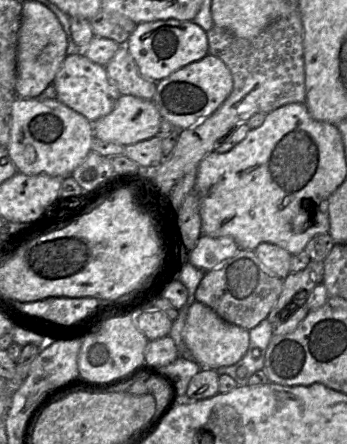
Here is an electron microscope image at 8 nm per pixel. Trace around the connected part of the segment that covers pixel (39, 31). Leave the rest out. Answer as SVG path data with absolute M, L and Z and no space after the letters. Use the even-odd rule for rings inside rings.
M26 1L22 7L22 23L17 45L16 95L20 98L39 98L53 81L67 57L67 37L56 15L46 5Z

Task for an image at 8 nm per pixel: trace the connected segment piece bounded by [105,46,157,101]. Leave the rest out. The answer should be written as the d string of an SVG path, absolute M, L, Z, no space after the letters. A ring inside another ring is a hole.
M121 46L115 56L105 66L110 81L121 95L130 95L144 100L152 100L157 82L143 77L126 46Z

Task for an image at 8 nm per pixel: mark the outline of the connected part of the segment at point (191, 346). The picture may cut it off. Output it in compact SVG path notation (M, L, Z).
M195 301L189 308L183 338L192 359L201 369L219 369L237 363L249 346L249 331L221 319L212 309Z

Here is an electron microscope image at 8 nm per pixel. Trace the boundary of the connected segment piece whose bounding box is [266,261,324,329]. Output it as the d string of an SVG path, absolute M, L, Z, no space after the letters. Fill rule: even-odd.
M310 261L304 270L290 273L283 280L282 292L266 318L273 329L305 305L312 290L322 283L323 273L323 262Z

